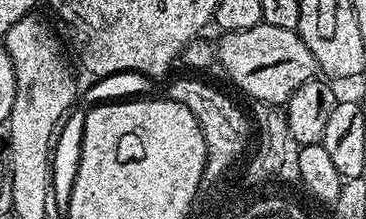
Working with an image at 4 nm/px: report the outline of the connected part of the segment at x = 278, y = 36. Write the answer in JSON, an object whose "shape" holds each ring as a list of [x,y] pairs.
{"shape":[[[261,22],[256,24],[252,29],[244,29],[243,31],[227,31],[219,38],[216,43],[216,59],[224,70],[230,74],[230,79],[243,91],[246,95],[251,95],[251,100],[260,103],[273,103],[275,105],[285,105],[292,97],[292,93],[296,93],[296,89],[300,89],[300,85],[304,85],[304,81],[315,78],[316,64],[312,53],[308,49],[308,45],[304,45],[304,41],[300,38],[297,31],[289,31],[288,29],[276,29],[276,25],[268,25]]]}

